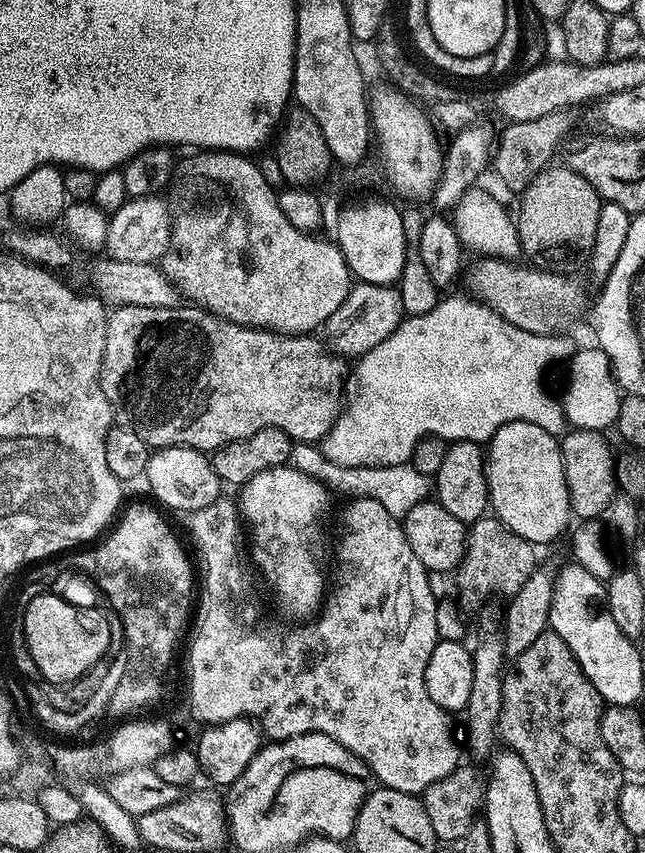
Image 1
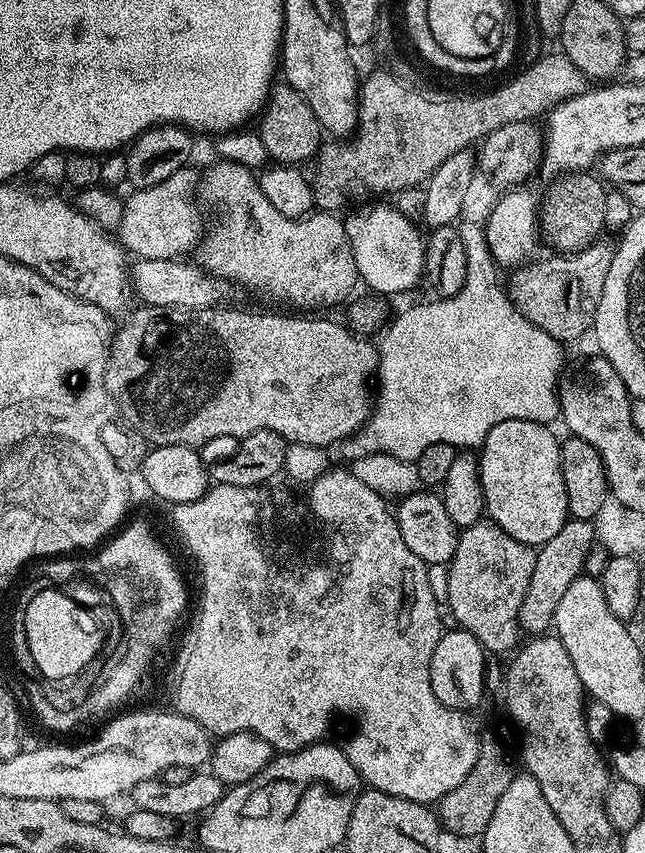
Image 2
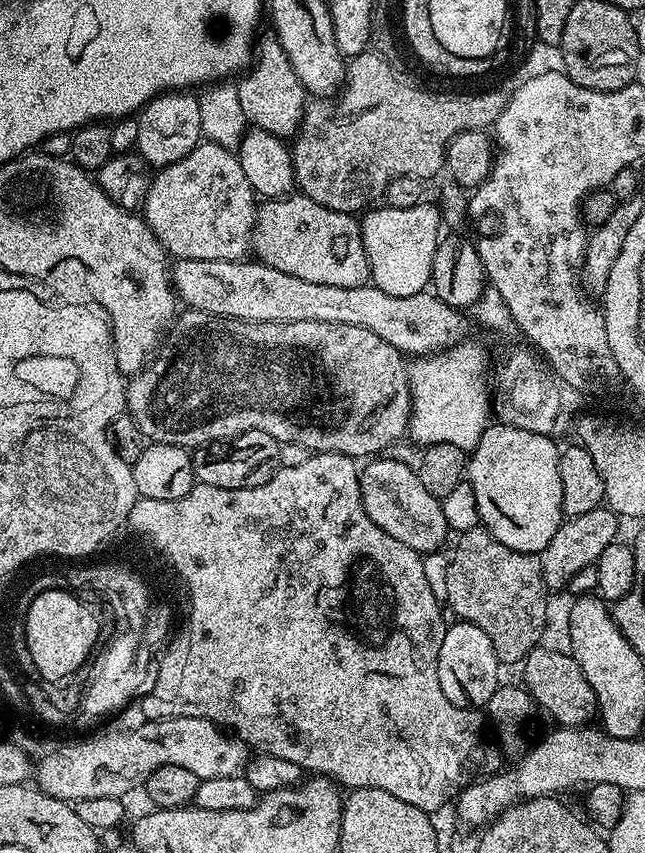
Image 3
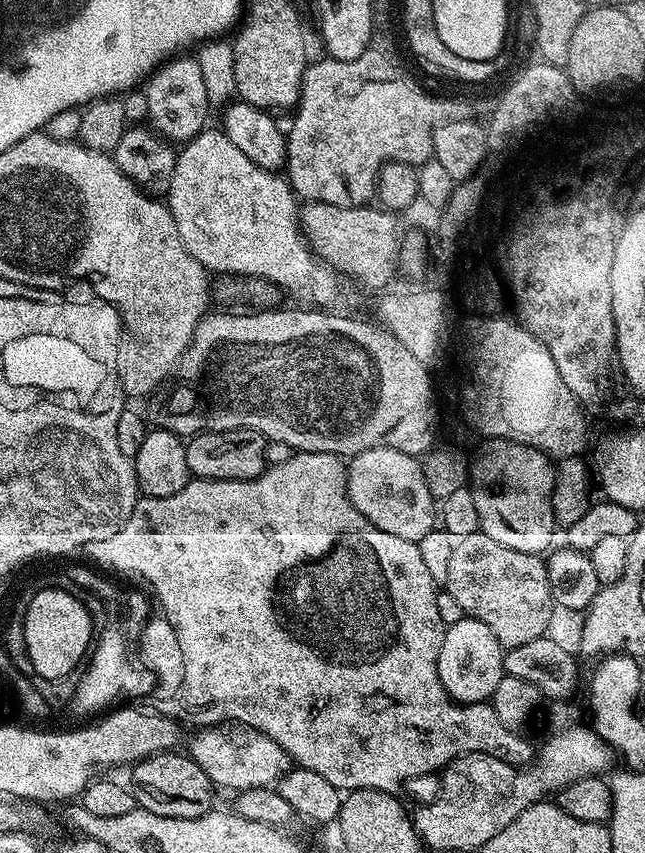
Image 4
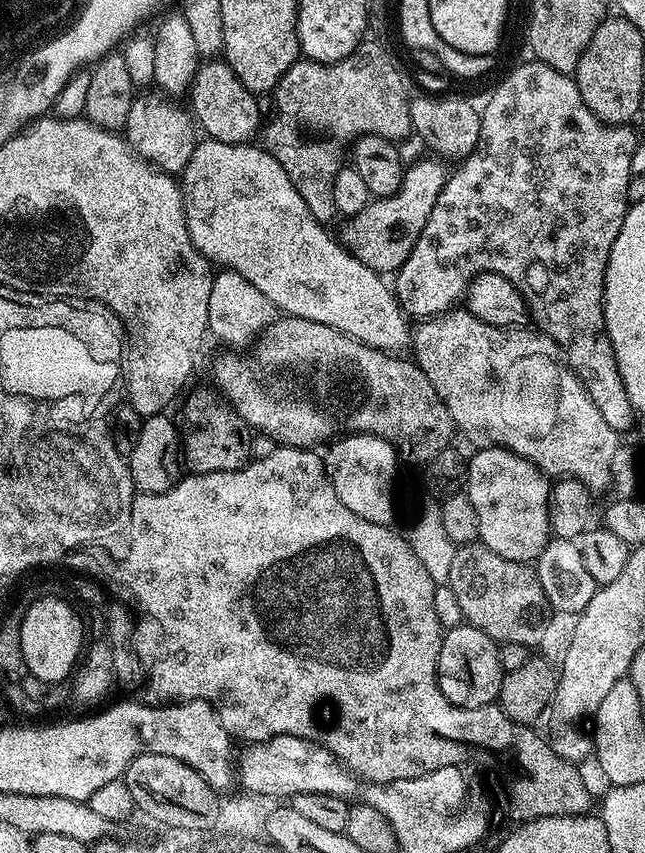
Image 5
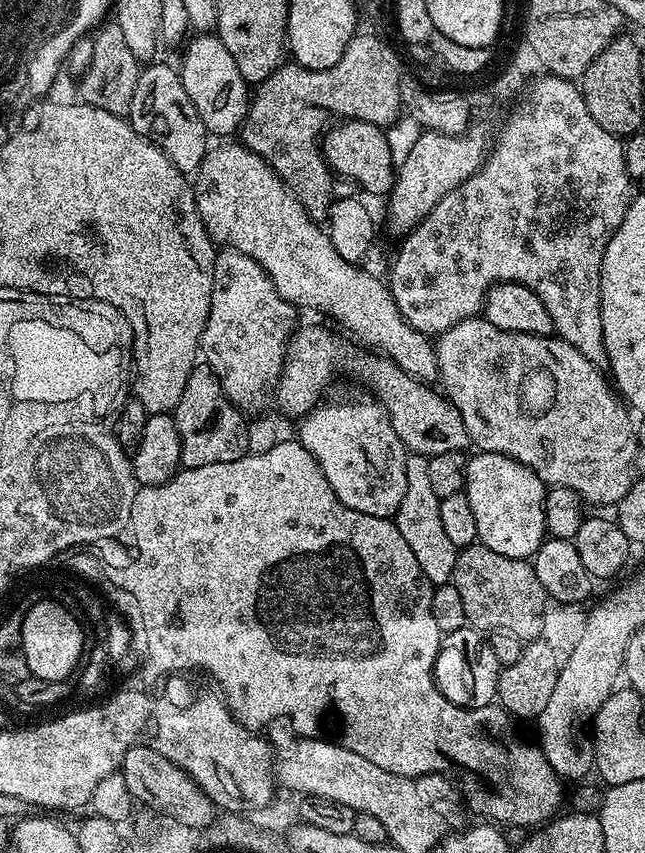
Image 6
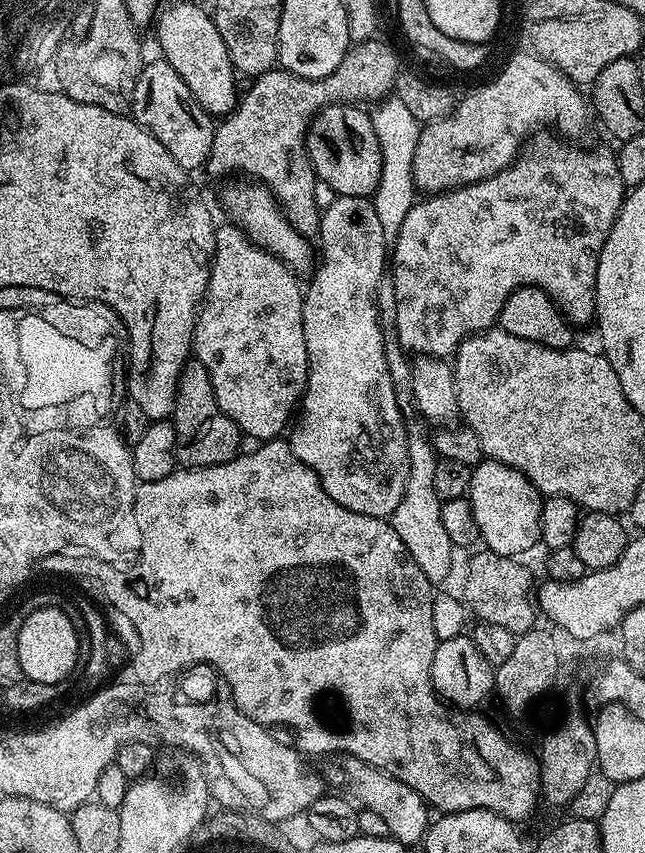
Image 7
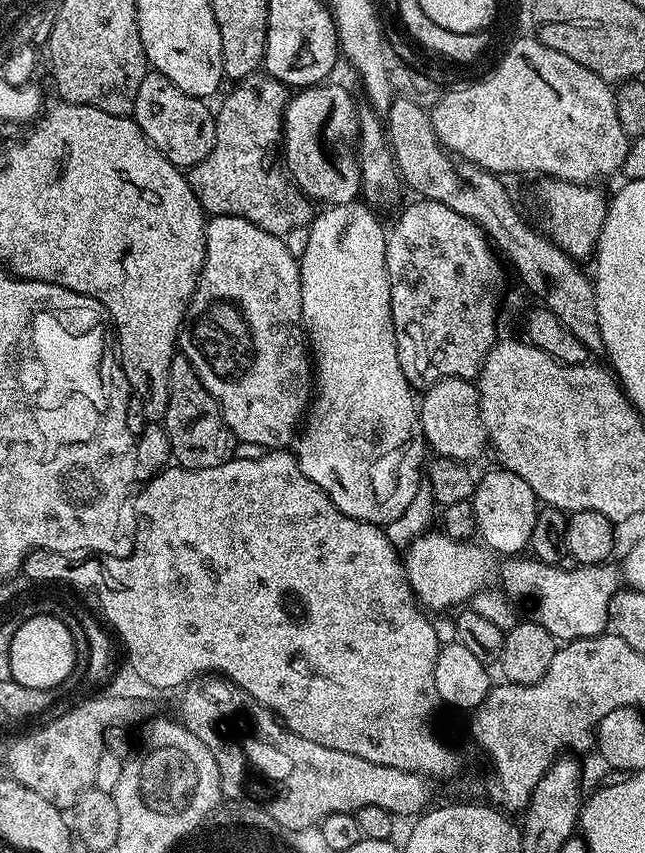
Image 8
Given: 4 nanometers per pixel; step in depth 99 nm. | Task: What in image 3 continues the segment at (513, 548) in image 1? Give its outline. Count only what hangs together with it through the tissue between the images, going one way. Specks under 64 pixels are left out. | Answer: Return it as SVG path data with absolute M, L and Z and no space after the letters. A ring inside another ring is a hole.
M477 526L468 532L459 533L456 549L448 556L446 570L446 604L452 607L457 621L465 620L490 638L490 646L494 646L494 654L501 665L519 665L543 640L544 627L548 624L549 589L544 587L542 566L539 555L530 552L510 550L510 546L502 546L483 527Z

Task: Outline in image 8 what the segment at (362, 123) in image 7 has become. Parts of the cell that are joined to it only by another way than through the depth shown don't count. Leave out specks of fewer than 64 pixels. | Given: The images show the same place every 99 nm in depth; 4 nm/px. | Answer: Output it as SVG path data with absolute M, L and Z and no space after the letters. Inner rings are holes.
M325 82L313 84L311 88L301 88L289 99L284 111L284 134L282 137L282 164L293 184L313 202L325 200L325 205L350 204L361 195L360 170L355 159L344 156L331 156L324 149L324 140L340 140L344 132L355 133L356 113L358 104L352 101L352 96L340 84Z

